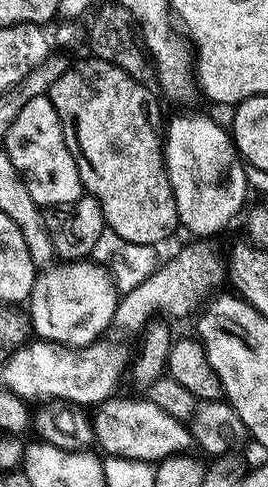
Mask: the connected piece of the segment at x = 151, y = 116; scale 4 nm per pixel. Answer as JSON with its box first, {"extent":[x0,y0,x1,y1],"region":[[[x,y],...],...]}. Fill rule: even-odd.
{"extent":[47,57,179,246],"region":[[[88,57],[88,59],[85,59],[82,61],[82,63],[77,63],[74,65],[74,67],[69,67],[66,69],[65,72],[62,73],[61,76],[58,77],[57,80],[54,81],[53,84],[50,85],[49,88],[47,88],[47,94],[49,97],[49,100],[51,101],[51,105],[55,105],[55,113],[59,113],[59,121],[63,125],[63,137],[67,141],[67,149],[71,149],[71,157],[75,157],[75,165],[79,165],[79,177],[81,178],[81,185],[82,188],[88,194],[93,195],[98,201],[99,205],[103,209],[103,217],[105,218],[105,225],[106,228],[109,228],[111,230],[114,230],[115,233],[120,235],[120,237],[123,237],[124,240],[129,242],[134,242],[135,245],[147,245],[151,246],[159,241],[163,241],[164,239],[170,238],[174,234],[173,230],[178,230],[179,227],[179,220],[177,217],[177,206],[175,205],[175,197],[173,196],[173,190],[171,189],[171,185],[169,184],[169,174],[167,173],[167,169],[165,168],[165,153],[163,150],[163,135],[162,132],[159,130],[159,123],[157,127],[157,107],[155,104],[153,104],[153,95],[151,92],[148,91],[146,84],[142,82],[140,79],[136,79],[135,77],[128,75],[123,69],[117,67],[114,64],[109,63],[107,60],[101,60],[96,59],[94,57]]]}

